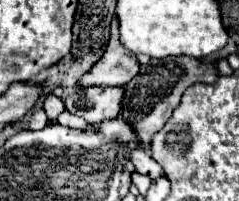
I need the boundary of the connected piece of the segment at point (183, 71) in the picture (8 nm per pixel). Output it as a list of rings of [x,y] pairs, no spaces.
[[[171,56],[161,60],[151,60],[149,64],[141,66],[139,74],[123,86],[123,108],[119,112],[119,118],[129,122],[133,126],[135,136],[139,138],[139,148],[149,150],[151,138],[155,132],[163,128],[171,112],[181,100],[181,94],[195,82],[213,82],[217,80],[217,70],[213,64],[201,64],[197,58],[191,56]]]

